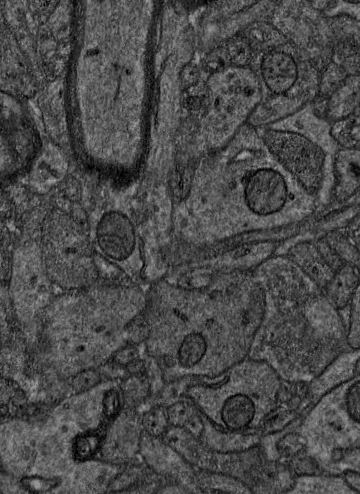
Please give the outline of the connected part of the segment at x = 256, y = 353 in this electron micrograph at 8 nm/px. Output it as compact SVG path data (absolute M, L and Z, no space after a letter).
M272 256L251 271L254 282L264 295L265 309L262 322L250 345L247 358L264 361L278 374L281 380L291 383L310 383L333 362L342 351L317 342L310 334L303 314L305 303L324 293L288 256Z

